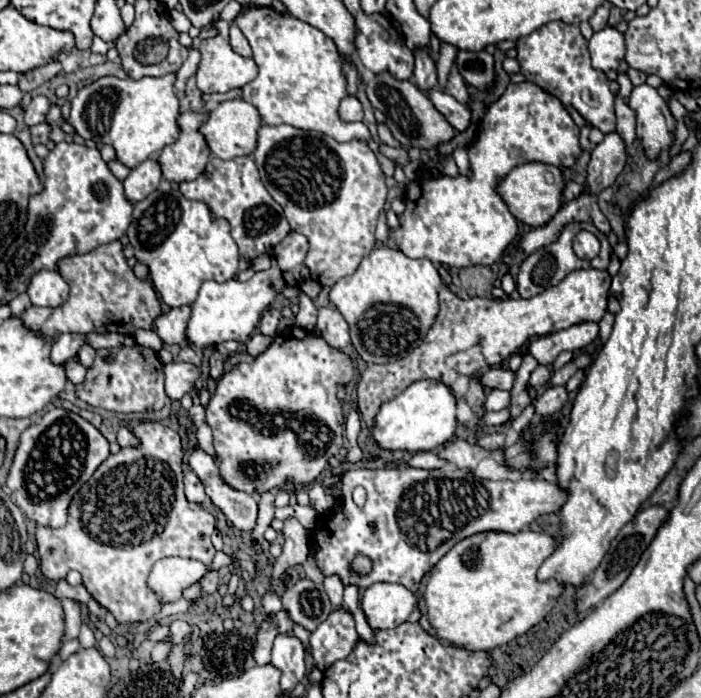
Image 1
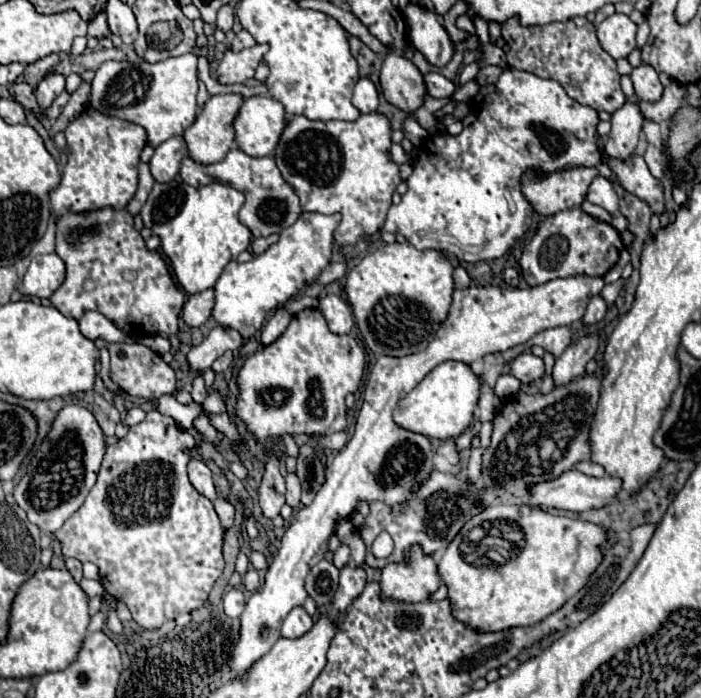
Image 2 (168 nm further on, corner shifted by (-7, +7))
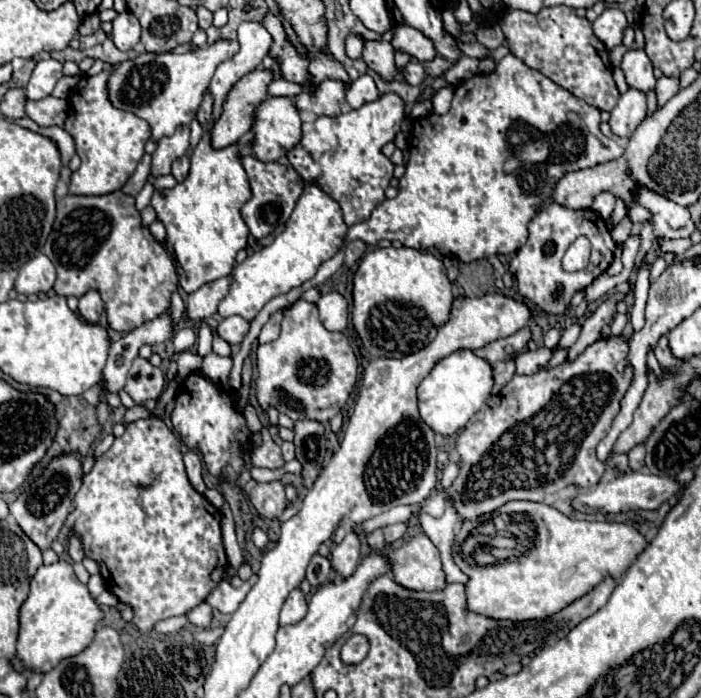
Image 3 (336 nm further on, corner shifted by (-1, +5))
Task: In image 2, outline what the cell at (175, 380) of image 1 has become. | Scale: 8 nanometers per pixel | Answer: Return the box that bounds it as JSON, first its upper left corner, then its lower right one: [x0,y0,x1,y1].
[187,325,243,371]

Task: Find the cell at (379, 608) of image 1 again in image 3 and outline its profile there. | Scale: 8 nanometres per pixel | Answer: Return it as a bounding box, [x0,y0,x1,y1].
[391,535,445,591]

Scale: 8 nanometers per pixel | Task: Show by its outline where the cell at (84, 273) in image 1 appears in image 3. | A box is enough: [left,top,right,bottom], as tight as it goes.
[43,191,177,333]

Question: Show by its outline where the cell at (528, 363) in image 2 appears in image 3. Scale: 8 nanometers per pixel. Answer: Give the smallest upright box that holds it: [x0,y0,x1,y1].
[515,349,553,375]

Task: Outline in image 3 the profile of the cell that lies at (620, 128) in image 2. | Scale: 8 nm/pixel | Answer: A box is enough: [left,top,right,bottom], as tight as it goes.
[609,89,647,139]

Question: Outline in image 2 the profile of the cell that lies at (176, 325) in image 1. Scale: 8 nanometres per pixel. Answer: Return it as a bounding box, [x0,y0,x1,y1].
[183,289,215,327]

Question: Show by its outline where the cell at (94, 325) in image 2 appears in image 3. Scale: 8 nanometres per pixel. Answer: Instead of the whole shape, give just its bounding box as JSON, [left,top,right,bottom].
[79,291,103,323]

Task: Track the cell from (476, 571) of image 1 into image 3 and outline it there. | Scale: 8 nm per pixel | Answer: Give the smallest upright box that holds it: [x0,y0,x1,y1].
[451,501,647,621]

